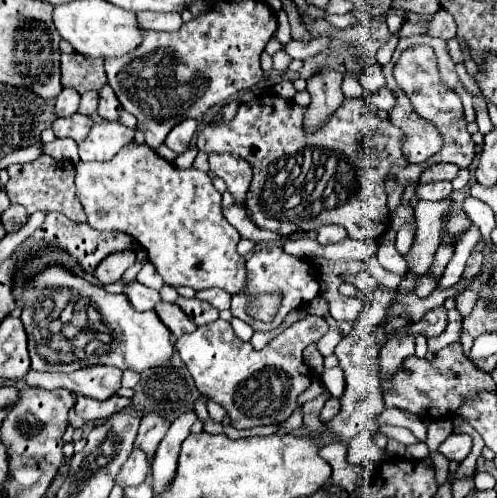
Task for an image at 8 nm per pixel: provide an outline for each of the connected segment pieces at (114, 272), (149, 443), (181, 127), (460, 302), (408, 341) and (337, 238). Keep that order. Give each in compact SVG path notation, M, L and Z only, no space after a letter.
M123 250L117 254L111 254L109 258L103 258L97 264L97 270L93 272L93 276L101 282L101 284L111 284L121 280L123 272L135 262L135 252L133 250Z
M145 414L145 418L139 424L139 432L135 438L135 448L141 448L149 458L153 458L159 442L169 430L169 422L157 414Z
M185 120L185 122L177 124L177 126L169 132L169 136L167 136L167 140L165 140L165 146L171 148L171 150L177 152L177 154L185 152L185 150L191 146L191 140L193 140L193 136L195 136L195 128L197 128L195 120Z
M465 288L461 294L457 294L455 302L457 302L457 310L459 310L459 314L461 314L461 316L467 316L467 314L473 310L475 302L477 302L477 294L475 294L473 290Z
M415 336L391 338L381 348L381 380L397 372L401 362L415 354Z
M321 226L321 230L317 230L317 242L319 244L335 244L345 240L347 234L343 230L343 226Z

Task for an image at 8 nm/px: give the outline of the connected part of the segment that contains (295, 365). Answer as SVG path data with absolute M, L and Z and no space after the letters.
M307 316L273 338L265 348L255 350L251 342L243 342L235 336L233 328L225 320L199 326L195 332L177 338L175 348L191 372L201 394L219 402L229 418L231 426L253 428L261 424L281 424L297 408L297 398L311 384L311 370L303 362L303 348L317 342L327 332L327 320Z

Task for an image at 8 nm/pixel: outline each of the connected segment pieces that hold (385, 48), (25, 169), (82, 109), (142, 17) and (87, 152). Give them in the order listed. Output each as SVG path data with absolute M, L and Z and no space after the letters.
M393 36L393 38L389 38L389 42L385 42L385 44L379 48L379 52L377 52L377 64L379 64L379 66L385 66L385 64L391 62L391 54L393 54L395 46L397 46L397 38Z
M39 156L37 160L29 164L13 164L9 170L9 182L7 182L7 196L11 204L21 204L27 214L33 212L61 212L69 220L77 223L86 222L86 215L83 214L83 207L77 196L75 196L75 165L69 160L55 160L51 156Z
M85 92L81 94L81 104L79 104L79 114L85 114L85 116L91 116L95 110L97 110L97 92Z
M139 12L137 18L145 30L173 32L173 30L179 30L183 24L177 12Z
M99 122L91 128L85 142L79 144L79 158L83 162L105 162L111 160L125 144L135 136L133 128L119 122Z

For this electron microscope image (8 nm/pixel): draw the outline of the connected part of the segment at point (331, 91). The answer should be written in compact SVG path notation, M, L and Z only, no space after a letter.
M327 68L307 80L311 102L305 112L305 126L309 126L309 130L319 130L327 122L329 114L333 114L337 106L341 106L341 100L345 100L341 92L341 82L343 76L333 68Z

